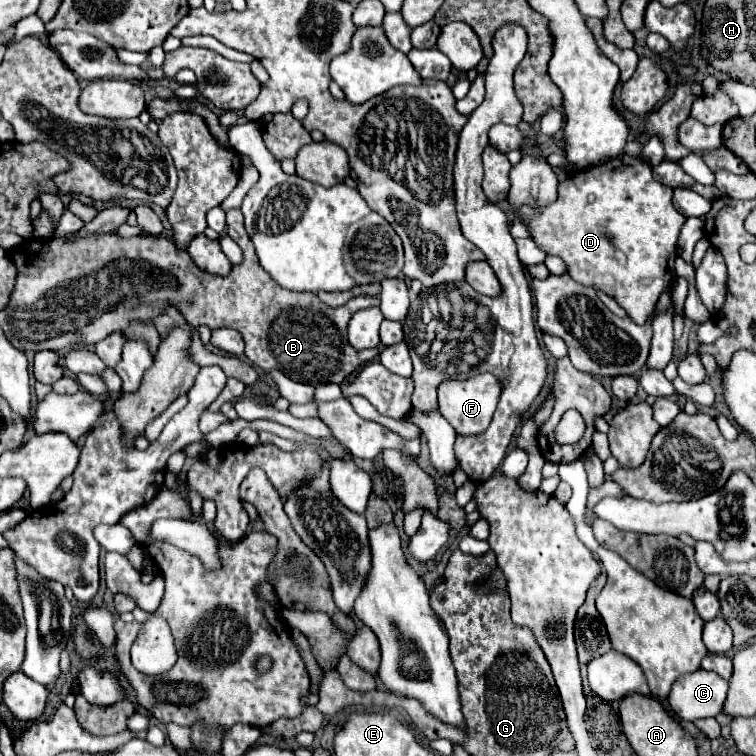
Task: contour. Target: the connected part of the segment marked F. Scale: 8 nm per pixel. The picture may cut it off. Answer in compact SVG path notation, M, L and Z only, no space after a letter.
M480 374L470 380L448 380L438 388L438 404L440 414L450 422L450 426L466 436L466 434L480 434L488 428L492 414L496 410L500 396L500 382L492 374Z

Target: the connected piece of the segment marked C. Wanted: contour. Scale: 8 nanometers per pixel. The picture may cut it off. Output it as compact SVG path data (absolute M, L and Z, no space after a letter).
M696 670L676 680L668 696L668 704L680 720L696 722L700 718L718 716L722 712L726 692L728 682L716 672Z

